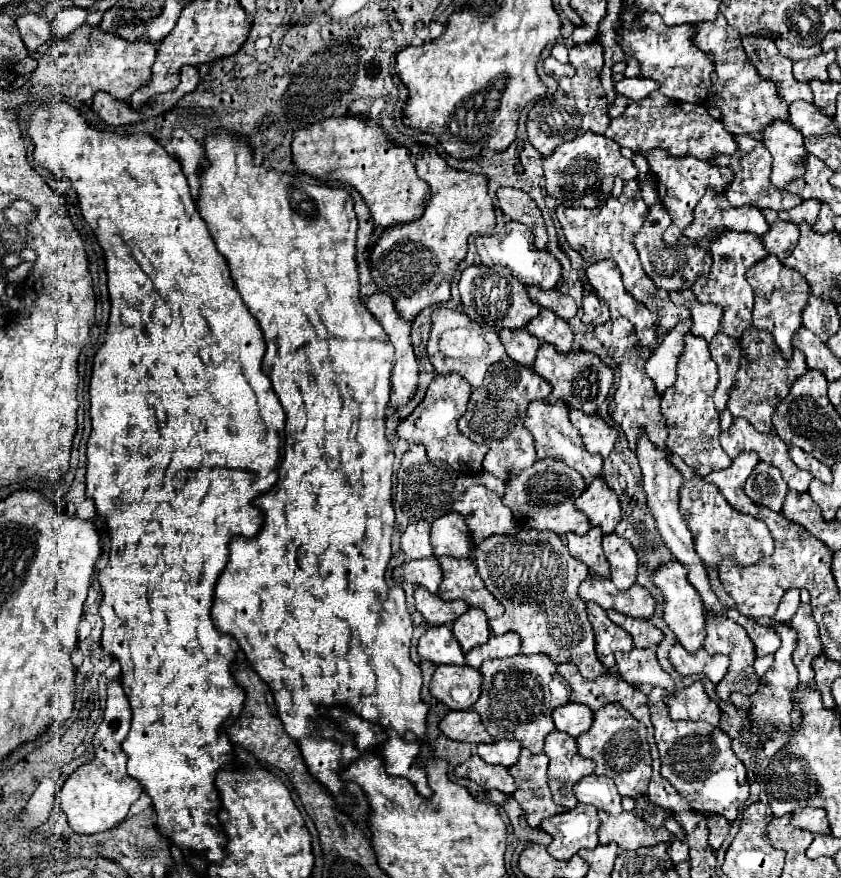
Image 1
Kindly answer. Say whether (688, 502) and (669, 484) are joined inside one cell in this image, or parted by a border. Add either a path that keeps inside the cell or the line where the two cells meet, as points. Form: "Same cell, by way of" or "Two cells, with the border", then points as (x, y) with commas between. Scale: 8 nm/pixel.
Two cells, with the border (668, 457), (669, 462), (680, 472), (680, 477), (682, 477), (682, 484), (679, 488), (679, 510), (681, 514), (684, 514), (687, 528), (690, 530)

